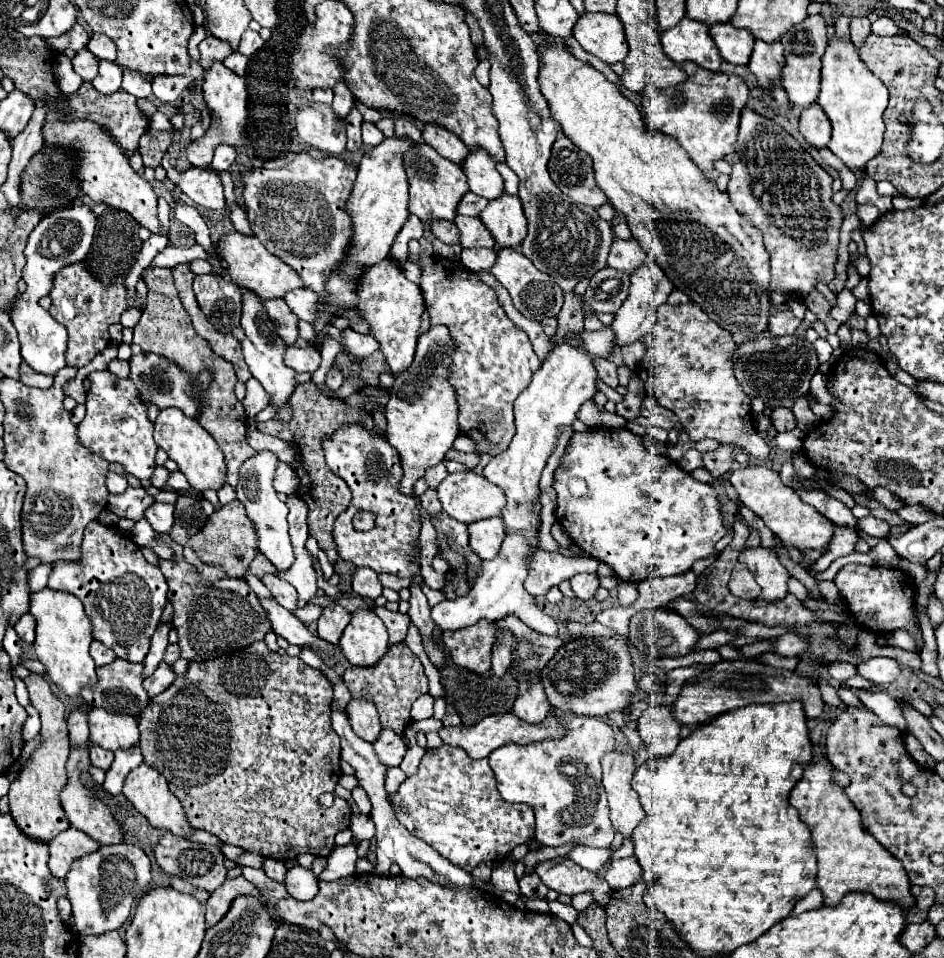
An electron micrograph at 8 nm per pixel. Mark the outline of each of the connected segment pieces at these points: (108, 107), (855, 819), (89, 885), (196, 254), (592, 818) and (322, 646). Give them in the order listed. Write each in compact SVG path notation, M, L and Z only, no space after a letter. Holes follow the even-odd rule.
M84 81L76 93L66 95L66 103L68 103L66 119L88 119L88 121L98 123L124 149L126 155L132 155L134 151L138 151L138 139L148 131L150 121L138 109L136 97L132 97L130 93L126 93L122 89L112 95L102 95L92 87L90 81Z
M826 757L804 765L804 775L790 791L790 805L798 809L800 821L812 831L818 855L816 887L824 893L824 903L836 905L850 891L868 891L882 901L894 901L902 909L912 907L910 881L896 857L888 853L862 825L860 811L832 777L832 765Z
M106 845L96 853L74 861L64 883L66 899L72 903L72 933L80 937L102 935L106 931L120 929L128 919L134 899L138 893L146 891L150 883L150 861L136 845Z
M168 245L164 251L160 251L152 265L160 265L160 267L176 267L180 263L190 263L192 259L208 259L210 253L206 249L202 249L200 245L192 245L192 247L174 247Z
M598 717L564 721L566 735L532 745L504 745L490 753L490 767L498 793L504 801L526 803L536 815L536 839L548 847L568 843L588 847L610 847L614 829L608 819L608 803L602 787L600 757L614 749L612 727ZM576 775L576 783L574 783Z
M258 597L258 601L260 601L260 605L262 605L264 611L266 611L266 619L268 619L270 625L272 625L272 631L274 631L278 637L282 637L282 639L286 639L288 643L298 645L298 647L312 647L312 649L316 649L316 651L320 651L320 653L324 653L324 655L334 655L334 653L338 651L338 647L328 645L328 643L322 641L320 637L312 635L312 633L304 627L304 623L302 623L300 619L296 619L288 609L280 607L274 599L262 599L262 597Z

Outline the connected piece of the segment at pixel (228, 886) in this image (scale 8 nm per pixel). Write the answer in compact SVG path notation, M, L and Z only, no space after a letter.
M242 875L236 877L236 879L226 879L208 899L206 903L206 925L212 927L216 925L230 909L232 901L240 895L246 895L246 897L256 897L260 899L260 903L268 903L268 899L260 893L258 887L254 887L250 881L246 881Z

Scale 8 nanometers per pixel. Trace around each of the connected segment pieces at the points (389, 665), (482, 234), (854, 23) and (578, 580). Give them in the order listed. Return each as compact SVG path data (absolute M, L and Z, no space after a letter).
M406 643L390 645L388 657L384 657L384 661L380 661L380 665L376 665L376 669L352 669L350 667L342 675L342 679L348 685L348 691L352 697L360 697L360 699L376 703L382 727L388 727L400 735L404 733L406 725L410 723L412 703L420 695L428 693L428 677L424 673L424 667L422 667L420 659L408 649Z
M456 215L454 225L458 227L458 233L460 233L458 245L462 249L468 249L468 247L494 247L492 237L488 237L488 231L484 229L484 225L480 225L480 217Z
M854 17L850 21L850 37L856 47L860 47L860 41L864 41L864 37L868 37L868 33L870 33L870 19L868 17Z
M578 573L578 575L574 575L570 579L570 585L572 585L576 597L582 599L582 601L592 599L594 593L596 593L596 589L600 587L598 575L594 575L594 573Z

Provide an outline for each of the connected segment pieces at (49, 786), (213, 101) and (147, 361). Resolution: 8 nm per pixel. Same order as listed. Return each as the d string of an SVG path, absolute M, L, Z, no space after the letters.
M32 673L24 679L24 683L26 683L26 689L30 695L30 703L40 713L40 719L42 719L40 733L44 737L44 743L40 749L34 751L28 767L22 769L20 777L10 785L10 793L8 793L10 815L26 837L42 841L42 843L50 843L58 833L62 833L70 827L66 813L60 805L60 791L64 789L64 785L68 781L68 777L66 777L66 761L68 761L68 753L70 753L68 729L66 729L66 719L64 719L64 705L52 693L52 689L44 681L44 677Z
M222 63L212 65L208 69L206 79L204 79L204 101L210 109L210 129L204 133L202 139L192 141L192 145L186 149L186 157L192 165L204 167L212 161L214 149L218 145L230 145L230 147L240 147L244 145L244 133L248 127L248 91L246 91L246 81L244 77L236 77L232 71L224 69Z
M140 353L130 357L130 381L138 389L138 397L146 405L156 405L160 411L168 407L180 409L186 417L198 417L200 413L200 395L204 389L212 383L212 373L202 371L196 379L180 369L174 361L168 361L166 357L158 357L154 353Z

